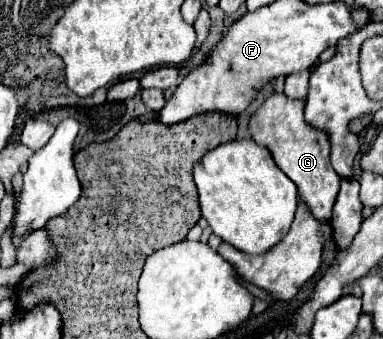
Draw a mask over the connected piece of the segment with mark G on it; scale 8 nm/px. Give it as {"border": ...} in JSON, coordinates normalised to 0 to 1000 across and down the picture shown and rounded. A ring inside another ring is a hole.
{"border":[[[715,271],[653,348],[653,389],[674,425],[710,448],[731,501],[742,501],[757,531],[768,531],[778,549],[778,578],[804,608],[815,637],[836,655],[856,655],[867,643],[867,608],[888,560],[888,519],[862,484],[856,401],[794,360],[794,301],[757,295],[736,271]]]}

